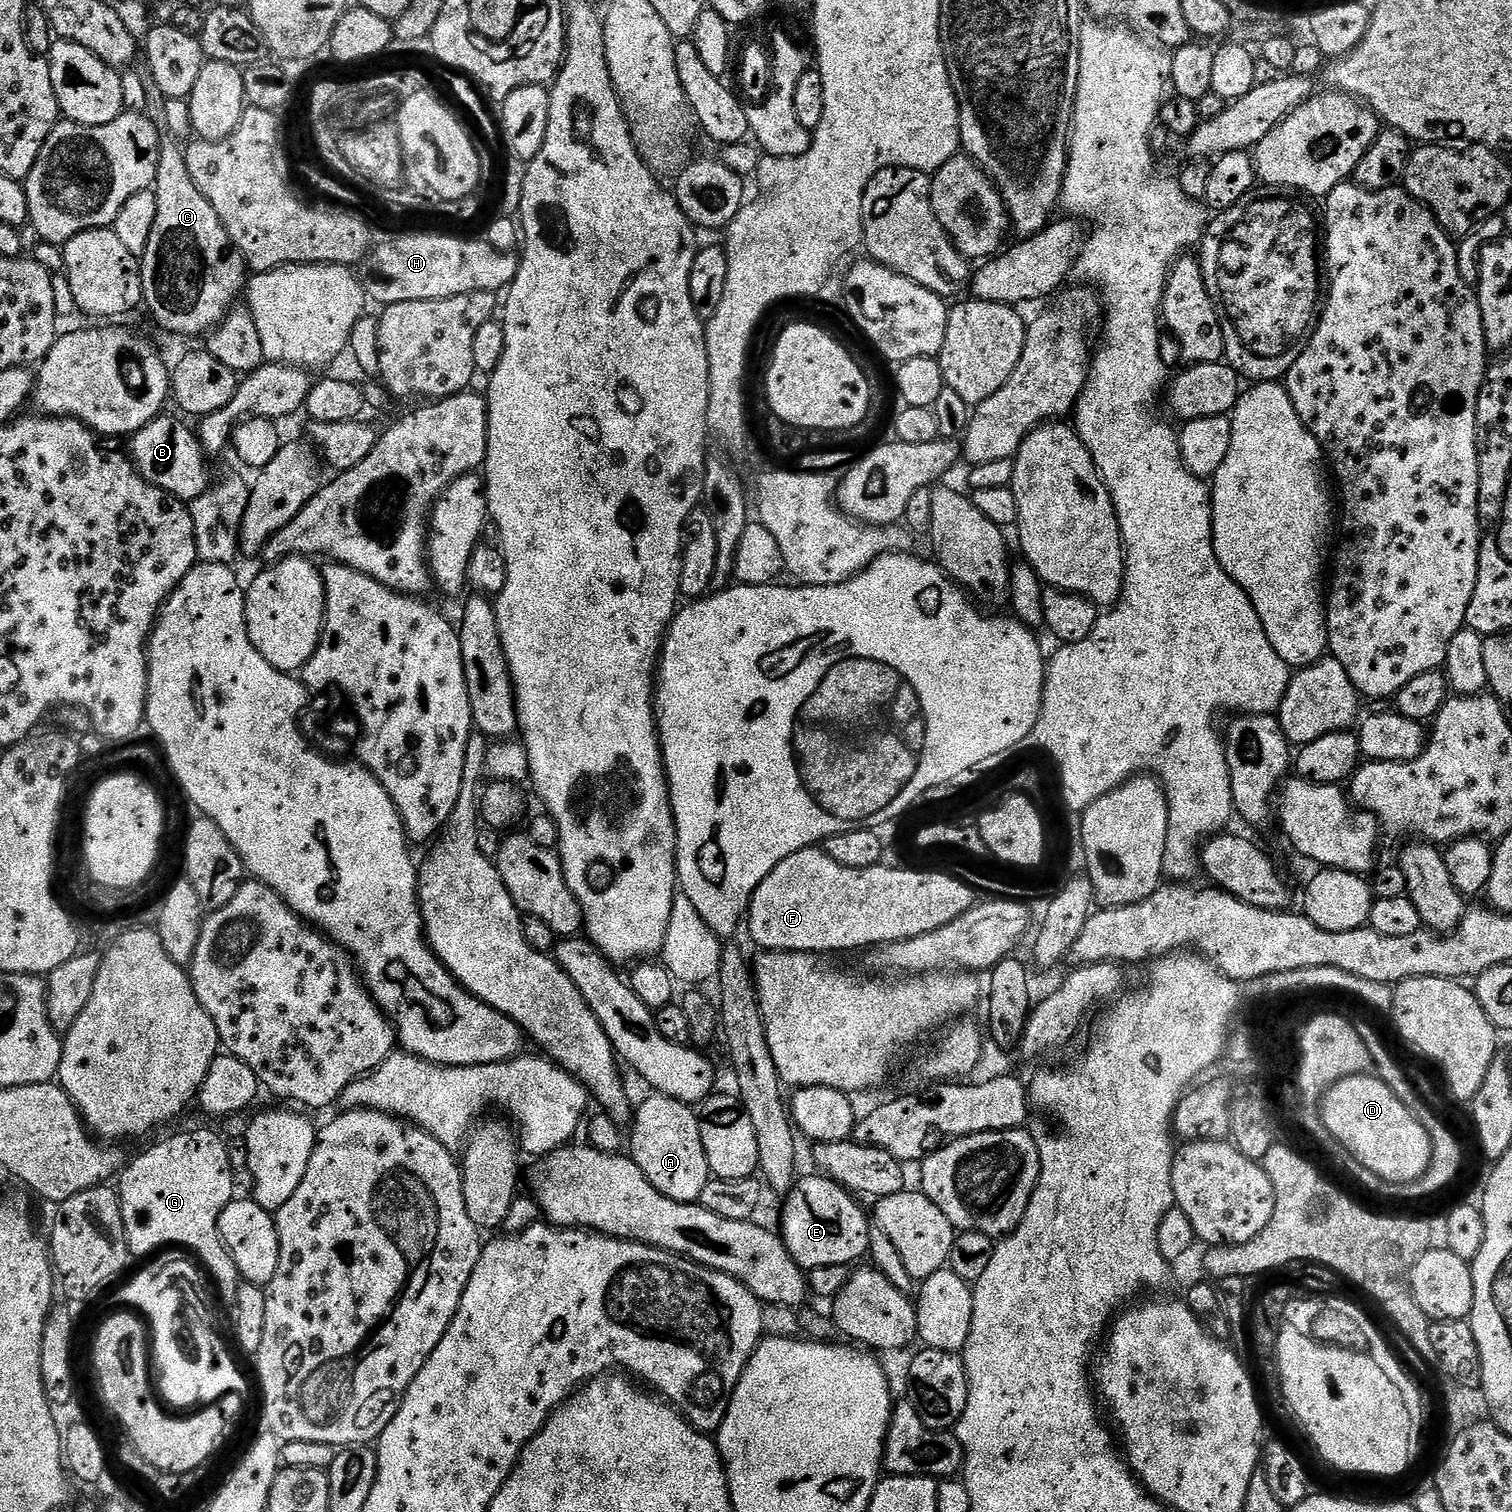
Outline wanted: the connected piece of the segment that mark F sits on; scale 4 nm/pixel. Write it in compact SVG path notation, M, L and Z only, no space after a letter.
M819 847L807 848L802 850L796 856L786 858L786 862L782 862L777 868L769 874L762 882L762 886L758 886L758 890L754 890L752 895L752 903L748 905L746 913L746 932L752 935L754 943L764 952L805 952L807 954L821 954L820 952L852 952L855 948L872 948L883 946L886 944L897 944L903 940L910 938L918 938L922 934L930 934L934 930L938 930L957 920L959 916L967 912L973 907L972 900L973 889L968 884L954 881L949 884L945 881L945 876L940 871L924 871L921 875L908 874L903 866L894 869L884 869L881 866L867 868L866 870L850 870L838 866L838 862L834 862L834 858L830 858L827 852Z

